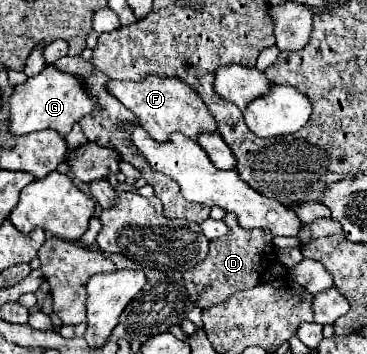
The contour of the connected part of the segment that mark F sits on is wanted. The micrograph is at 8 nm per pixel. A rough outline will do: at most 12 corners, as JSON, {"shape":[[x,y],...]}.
{"shape":[[177,78],[109,80],[157,142],[197,138],[217,122]]}

